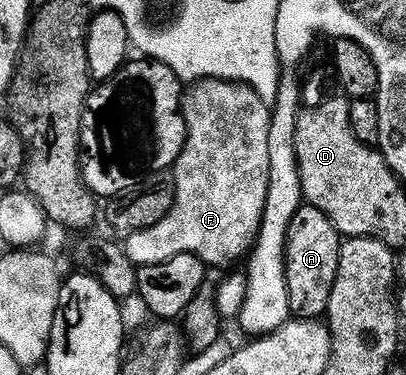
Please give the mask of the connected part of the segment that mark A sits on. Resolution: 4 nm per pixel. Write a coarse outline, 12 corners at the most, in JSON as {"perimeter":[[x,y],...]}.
{"perimeter":[[309,203],[283,247],[287,310],[313,320],[337,278],[338,230]]}

